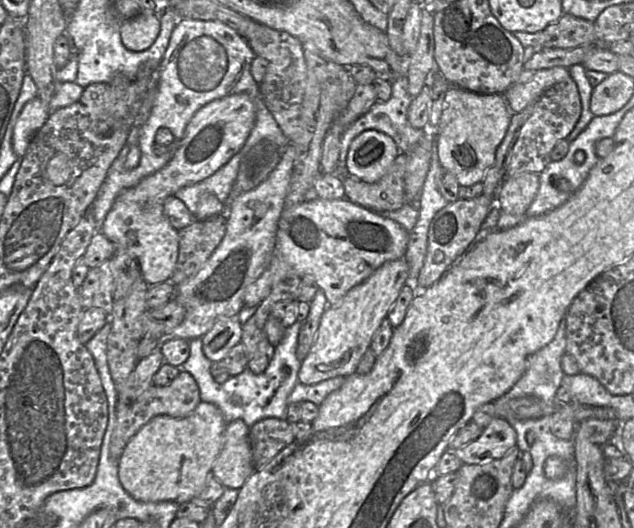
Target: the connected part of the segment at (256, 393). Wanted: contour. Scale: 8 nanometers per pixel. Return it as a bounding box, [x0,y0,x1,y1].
[180,321,346,428]

